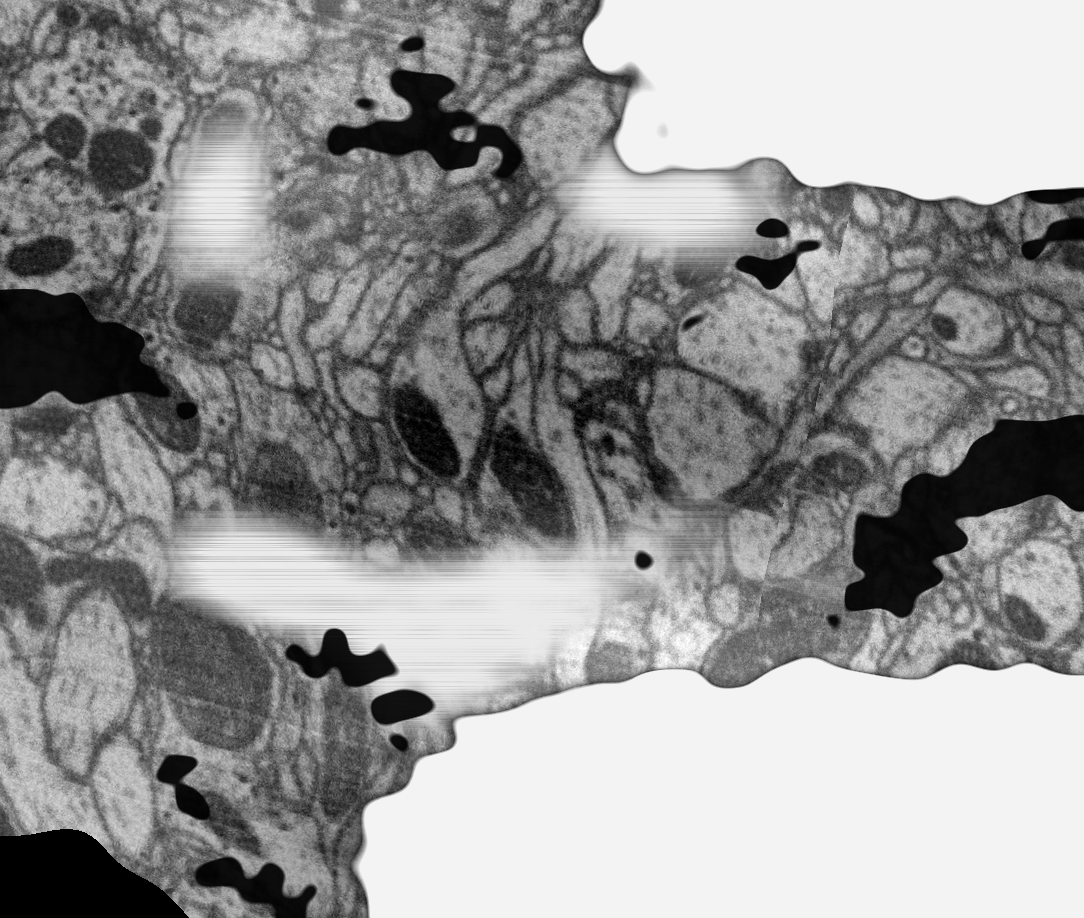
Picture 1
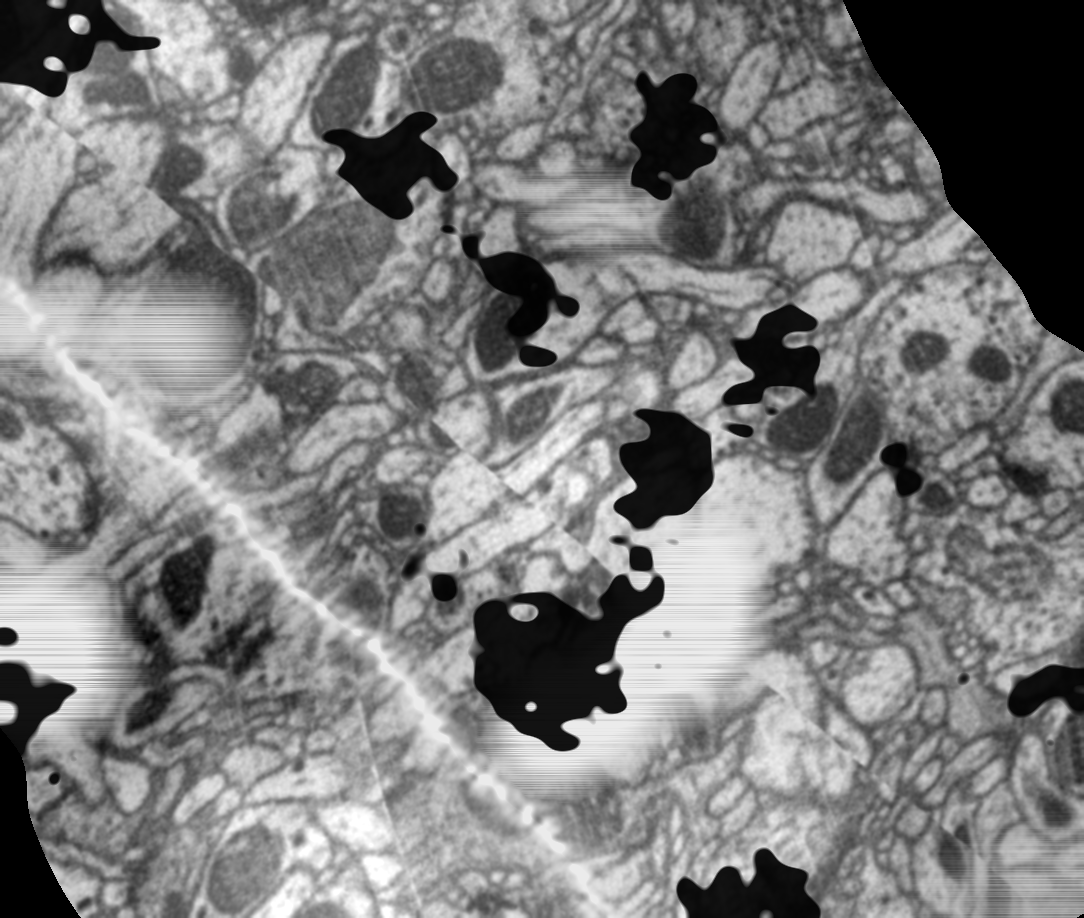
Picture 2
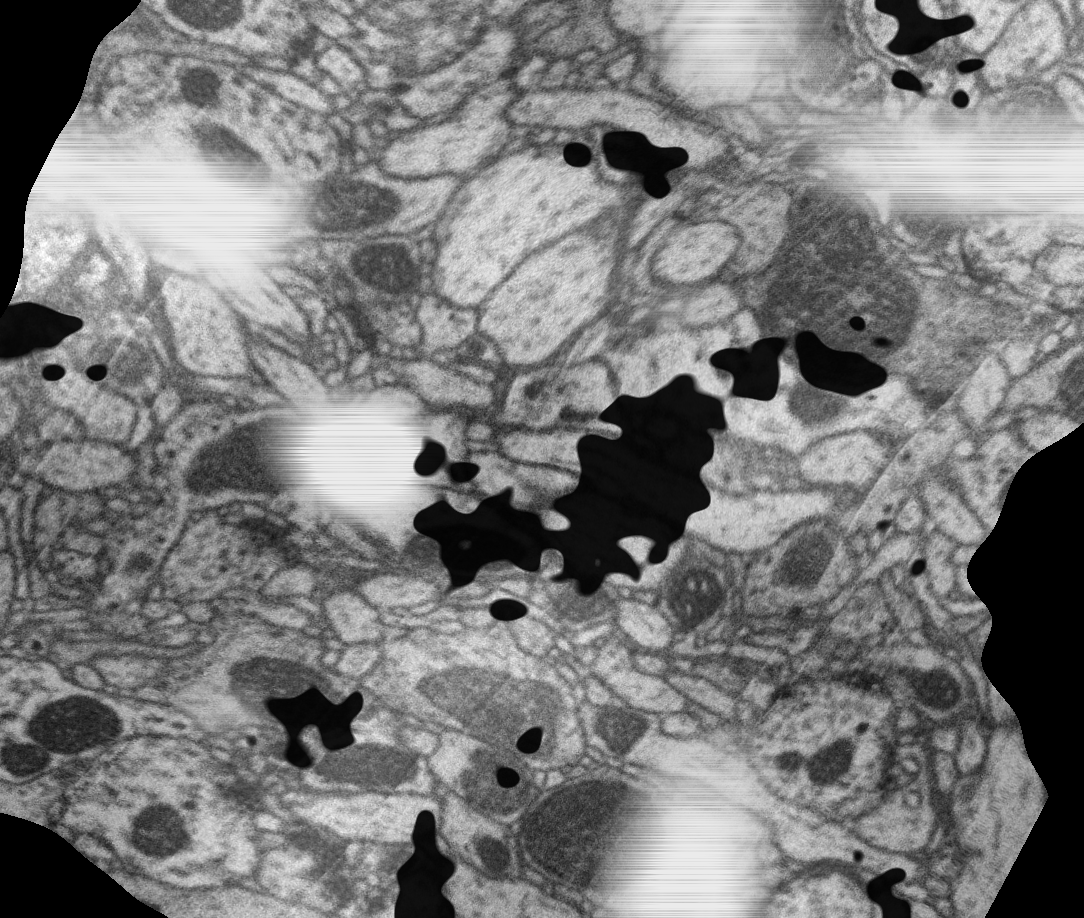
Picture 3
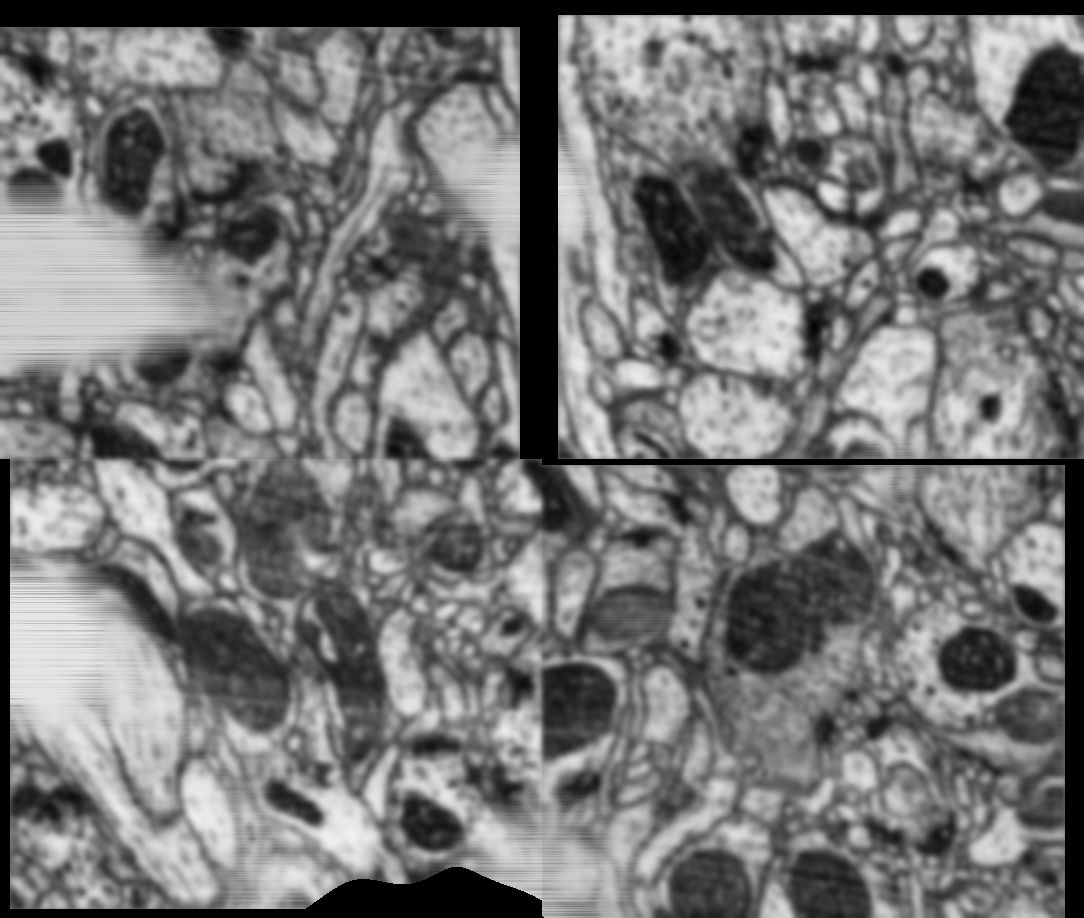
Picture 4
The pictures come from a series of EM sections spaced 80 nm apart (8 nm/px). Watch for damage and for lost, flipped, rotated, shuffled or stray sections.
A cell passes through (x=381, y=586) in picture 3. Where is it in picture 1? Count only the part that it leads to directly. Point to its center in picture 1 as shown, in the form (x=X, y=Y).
(x=361, y=388)

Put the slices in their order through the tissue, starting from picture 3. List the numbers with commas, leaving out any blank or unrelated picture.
3, 2, 1, 4

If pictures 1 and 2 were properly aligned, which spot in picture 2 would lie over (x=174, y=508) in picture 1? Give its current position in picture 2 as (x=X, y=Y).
(x=262, y=160)

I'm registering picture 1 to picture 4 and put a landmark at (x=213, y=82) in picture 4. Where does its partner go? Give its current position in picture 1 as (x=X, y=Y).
(x=312, y=65)

